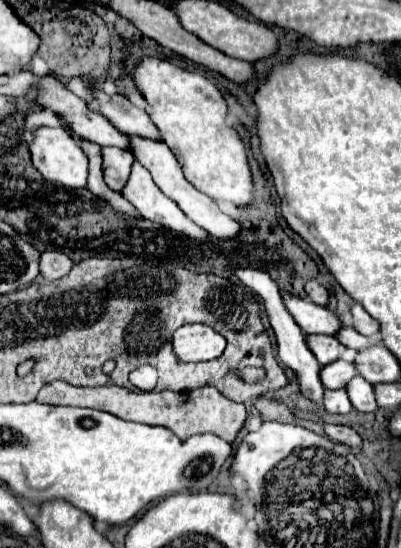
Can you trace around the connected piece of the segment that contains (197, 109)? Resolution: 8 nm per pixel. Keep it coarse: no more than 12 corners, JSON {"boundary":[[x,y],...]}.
{"boundary":[[158,56],[132,72],[184,176],[254,198],[220,90]]}

